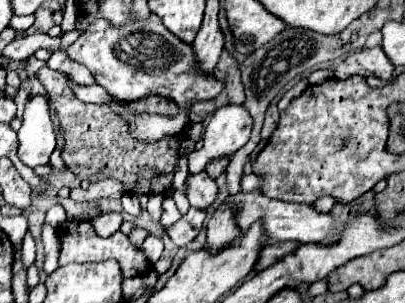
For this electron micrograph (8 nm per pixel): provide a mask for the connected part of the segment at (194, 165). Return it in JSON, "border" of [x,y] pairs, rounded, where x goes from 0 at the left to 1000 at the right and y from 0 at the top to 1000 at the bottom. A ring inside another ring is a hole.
{"border":[[[600,350],[541,356],[501,436],[501,482],[462,515],[467,568],[486,574],[526,528],[570,521],[600,475],[610,475],[620,409],[625,396],[615,396]]]}

